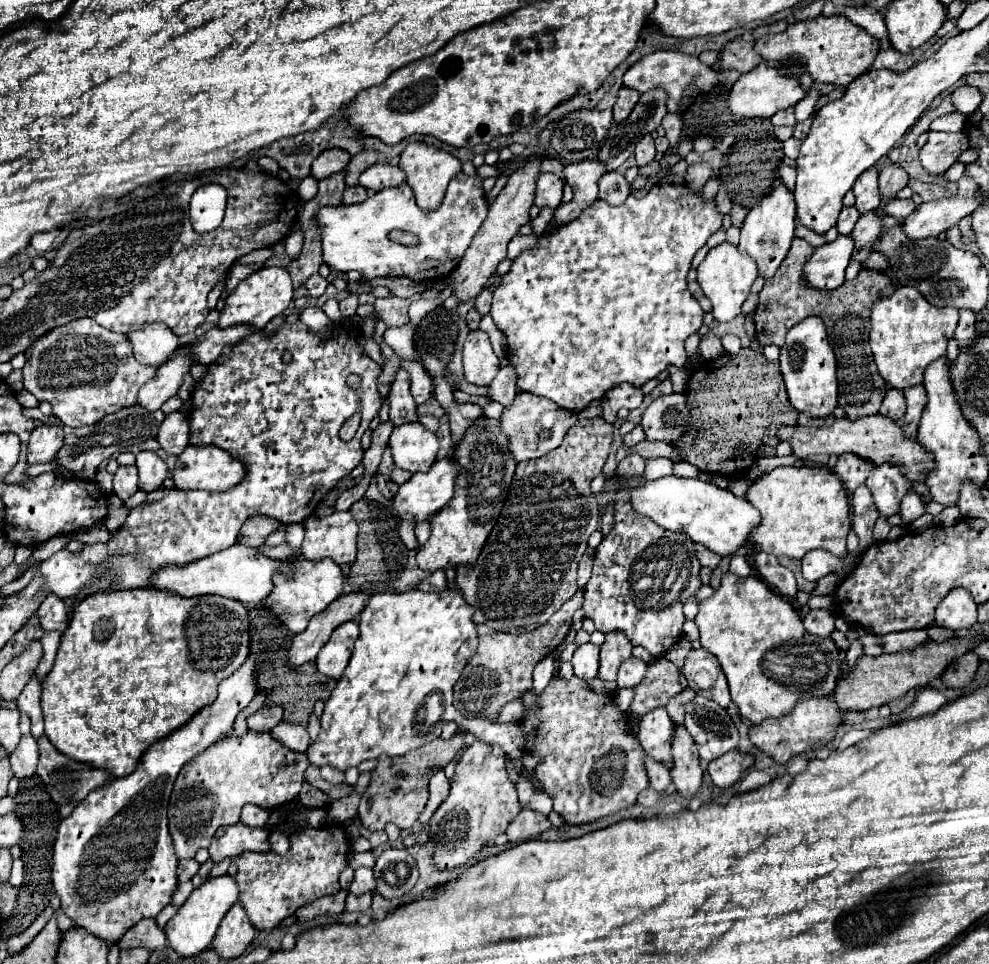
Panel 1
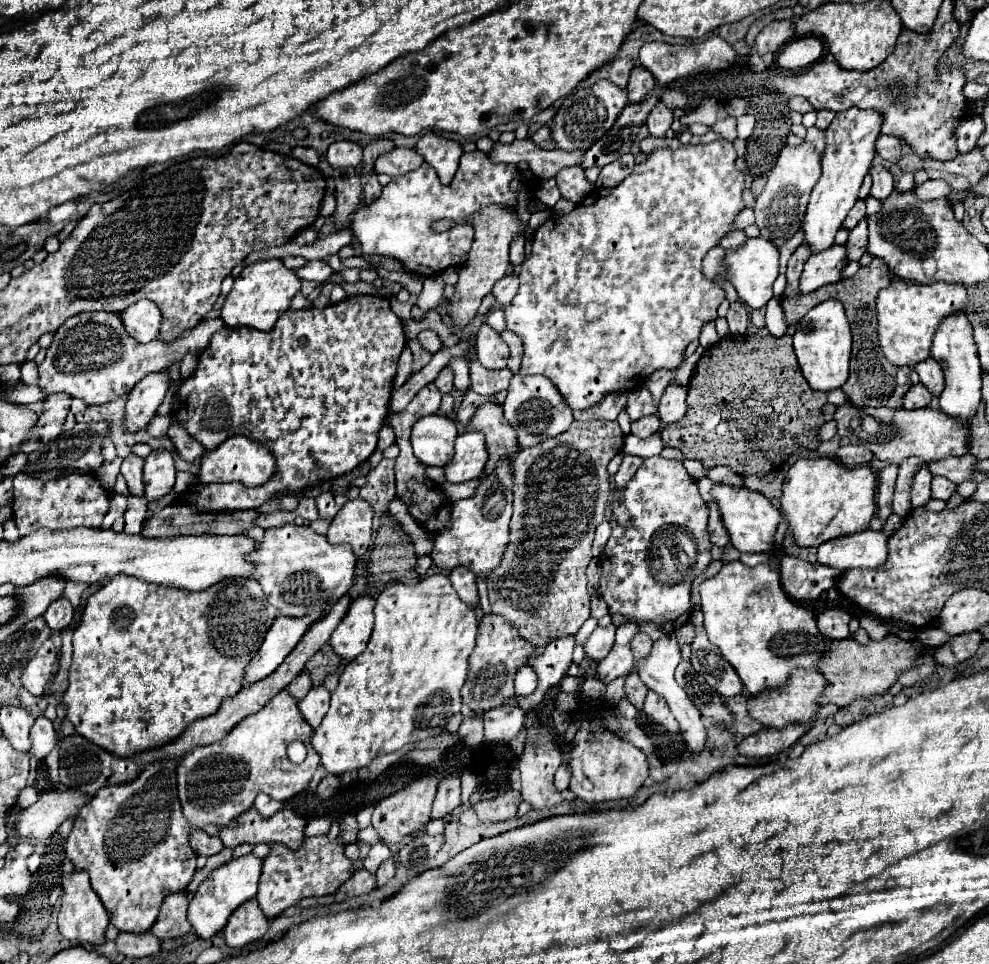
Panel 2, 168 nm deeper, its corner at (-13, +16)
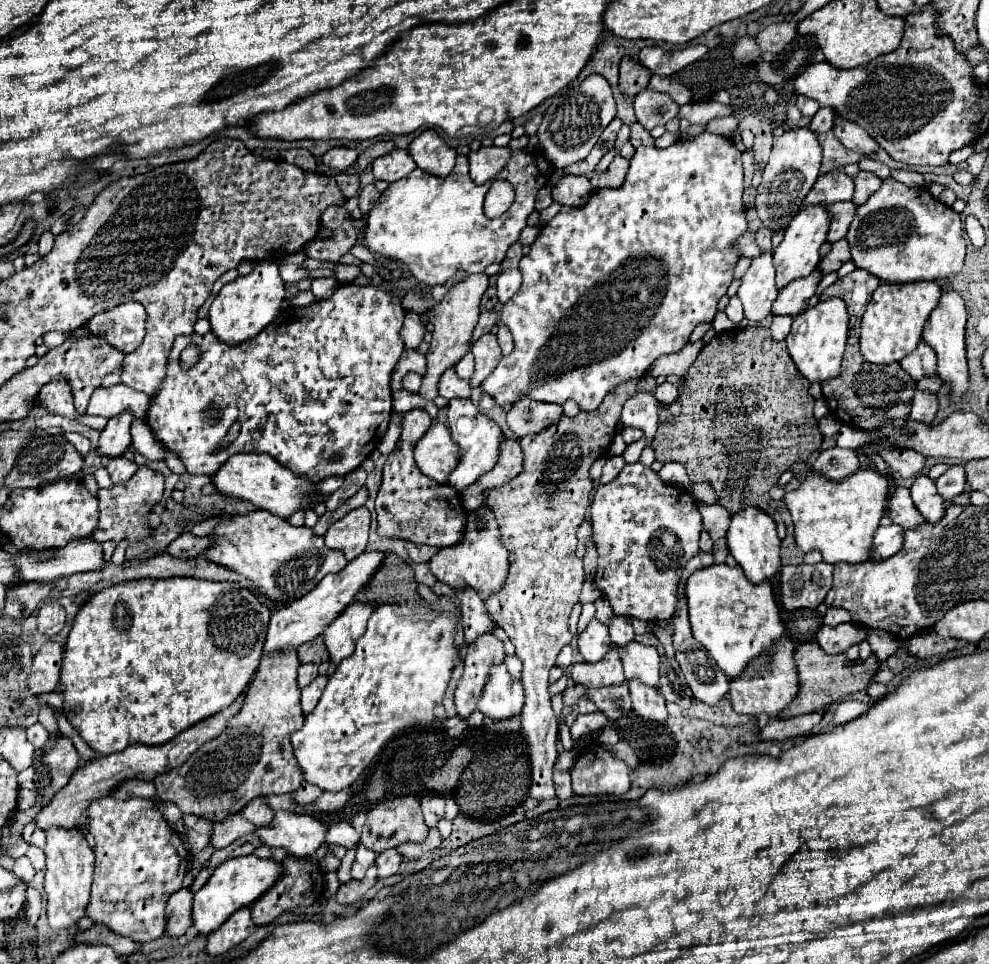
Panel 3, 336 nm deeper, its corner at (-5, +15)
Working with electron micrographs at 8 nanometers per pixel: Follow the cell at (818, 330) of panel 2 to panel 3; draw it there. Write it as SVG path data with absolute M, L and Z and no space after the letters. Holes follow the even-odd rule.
M838 297L820 301L818 305L806 309L798 319L792 323L792 331L786 337L786 345L790 351L790 357L794 359L798 371L808 381L828 381L838 377L840 373L840 361L844 355L844 345L848 337L848 311L846 303Z

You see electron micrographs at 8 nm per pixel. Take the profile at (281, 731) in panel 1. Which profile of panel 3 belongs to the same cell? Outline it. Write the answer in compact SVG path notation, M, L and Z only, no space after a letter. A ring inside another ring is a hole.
M318 675L308 687L302 689L302 711L304 711L304 715L308 715L316 707L318 699L326 687L326 681L328 681L326 675Z

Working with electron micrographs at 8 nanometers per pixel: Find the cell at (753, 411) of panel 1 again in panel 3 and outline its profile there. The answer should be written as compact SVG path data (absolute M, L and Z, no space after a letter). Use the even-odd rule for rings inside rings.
M746 327L716 335L704 345L692 367L686 371L680 385L680 413L664 421L664 407L660 409L660 425L652 441L656 461L678 461L686 467L692 483L710 483L718 503L730 513L738 513L744 505L756 505L768 513L776 523L788 521L790 513L784 503L770 499L768 491L778 483L780 475L794 463L806 461L822 443L818 421L812 415L814 399L808 393L810 381L804 381L788 355L784 341L774 341L770 329Z

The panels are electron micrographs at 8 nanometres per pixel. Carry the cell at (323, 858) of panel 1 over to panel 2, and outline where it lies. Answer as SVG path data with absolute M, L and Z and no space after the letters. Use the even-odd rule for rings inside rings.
M328 834L306 838L302 848L298 850L290 850L284 844L272 844L268 856L262 860L260 888L256 894L256 900L266 918L276 918L302 898L334 894L338 886L352 876L354 864L352 860L346 858L344 848L346 844L342 842L340 836L336 840L330 840Z

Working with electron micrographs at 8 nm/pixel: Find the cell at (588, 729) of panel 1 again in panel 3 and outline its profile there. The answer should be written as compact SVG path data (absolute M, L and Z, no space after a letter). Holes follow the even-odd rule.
M586 751L578 755L572 767L572 789L576 795L602 795L602 793L626 793L630 789L628 765L610 755L610 751Z

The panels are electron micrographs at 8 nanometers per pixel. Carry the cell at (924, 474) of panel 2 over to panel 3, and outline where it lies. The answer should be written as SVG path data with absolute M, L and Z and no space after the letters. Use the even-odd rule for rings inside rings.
M918 477L910 487L910 493L916 509L928 523L938 523L942 519L942 513L946 513L946 505L936 491L936 483L930 477Z

